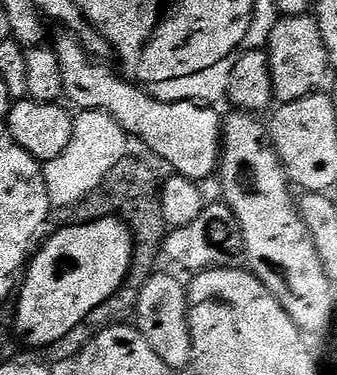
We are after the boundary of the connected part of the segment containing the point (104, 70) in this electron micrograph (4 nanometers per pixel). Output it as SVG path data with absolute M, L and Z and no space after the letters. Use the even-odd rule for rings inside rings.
M59 34L53 41L53 47L57 54L57 62L61 62L61 78L65 82L63 95L68 105L76 104L76 109L85 112L104 112L109 114L111 119L117 121L119 125L127 131L128 137L132 141L140 140L153 155L159 160L164 160L171 167L172 173L184 176L196 182L204 182L216 175L221 163L221 145L223 143L224 117L218 116L214 112L214 107L203 102L193 100L159 100L152 96L146 88L139 87L138 84L119 76L110 67L110 63L94 60L81 46L81 42L70 34Z

